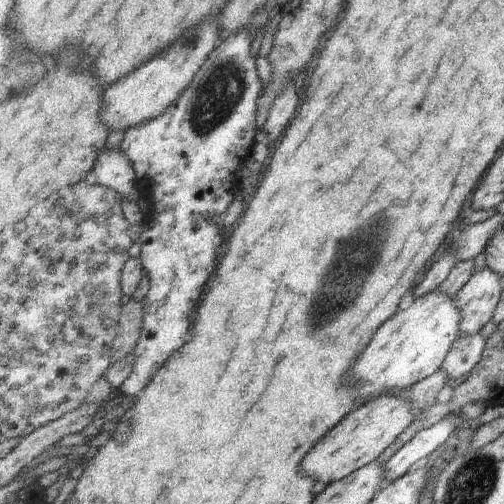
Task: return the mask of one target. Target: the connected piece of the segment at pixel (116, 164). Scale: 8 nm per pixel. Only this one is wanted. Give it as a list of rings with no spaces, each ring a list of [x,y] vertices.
[[[119,149],[102,151],[92,171],[96,176],[96,183],[115,190],[122,202],[138,202],[145,194],[138,184],[131,160]]]

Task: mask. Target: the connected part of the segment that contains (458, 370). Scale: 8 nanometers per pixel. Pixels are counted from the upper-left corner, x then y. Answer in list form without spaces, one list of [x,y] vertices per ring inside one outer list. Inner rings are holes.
[[[481,333],[475,336],[462,336],[455,341],[441,370],[449,376],[451,384],[460,383],[479,364],[487,339]]]

